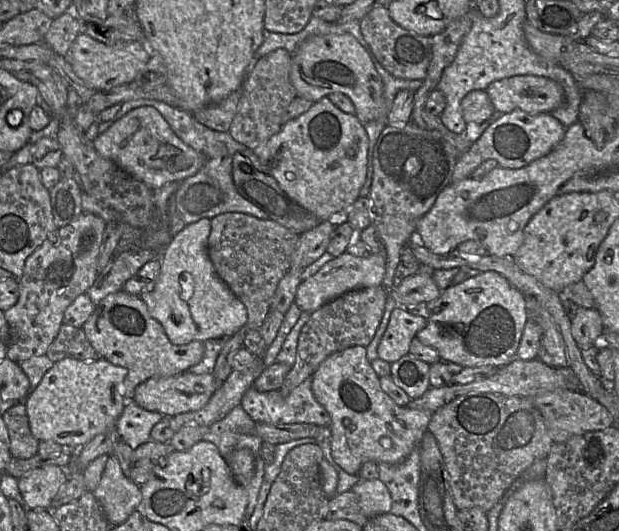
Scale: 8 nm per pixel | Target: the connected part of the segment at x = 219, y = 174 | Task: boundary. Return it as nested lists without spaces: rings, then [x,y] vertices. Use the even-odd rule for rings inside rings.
[[[134,99],[121,103],[119,111],[109,120],[98,124],[99,134],[107,130],[113,122],[124,116],[127,112],[142,106],[155,108],[169,124],[174,134],[197,152],[205,157],[204,165],[193,176],[187,177],[179,183],[176,192],[169,200],[169,227],[171,236],[175,236],[188,224],[200,219],[213,217],[223,213],[243,213],[258,219],[268,219],[265,212],[247,201],[237,191],[232,178],[232,159],[235,153],[247,147],[237,142],[230,133],[219,132],[200,124],[189,112],[172,107],[165,102],[154,99]]]

